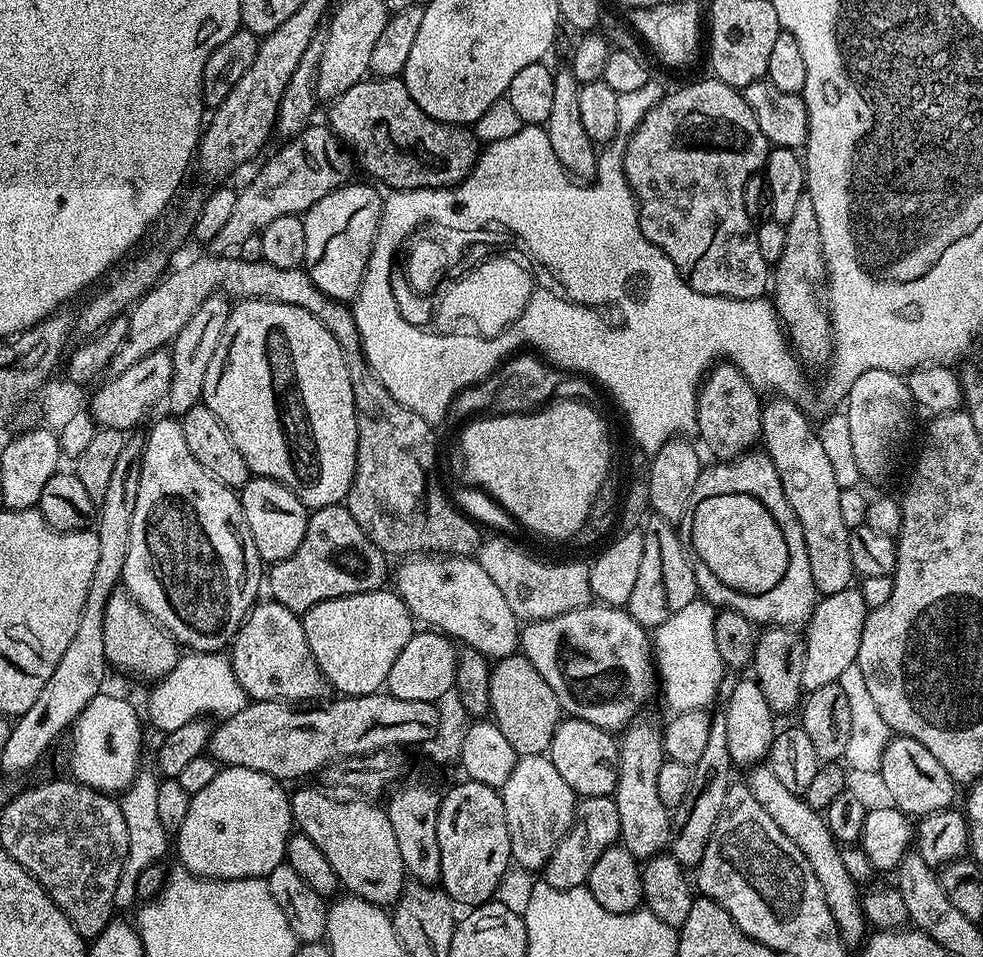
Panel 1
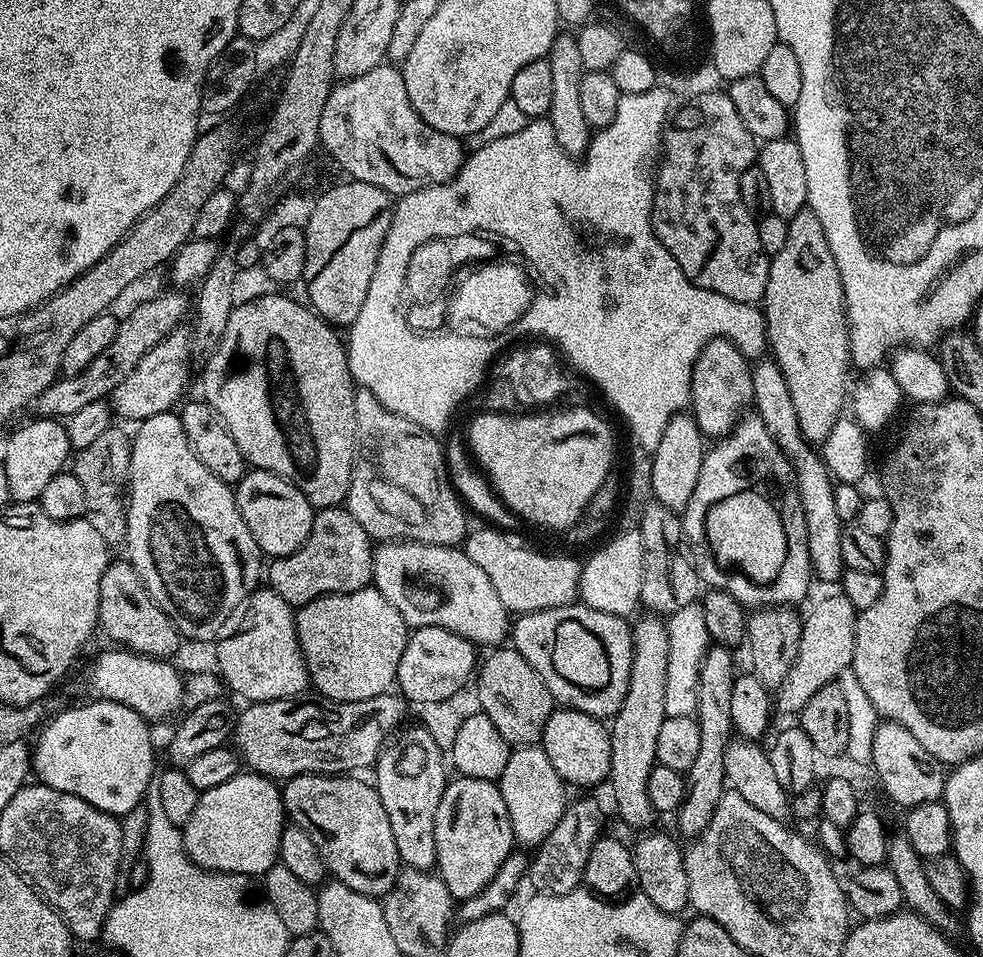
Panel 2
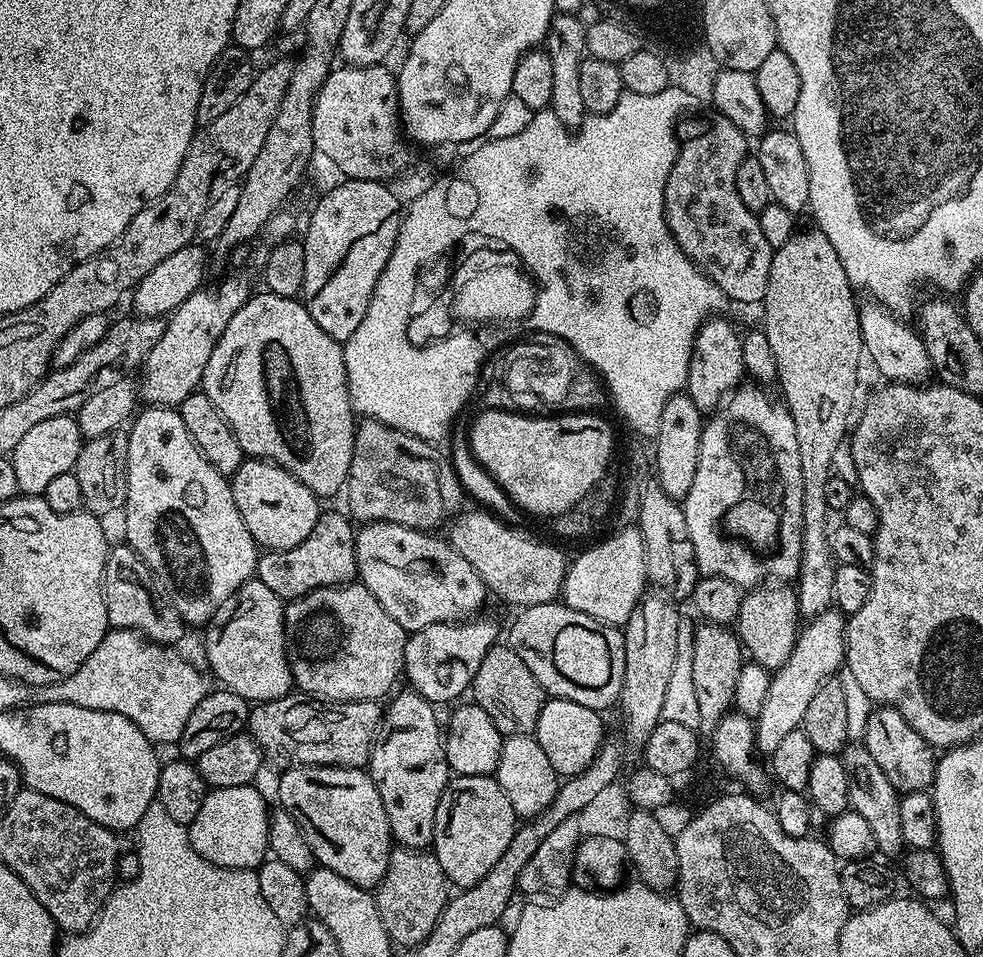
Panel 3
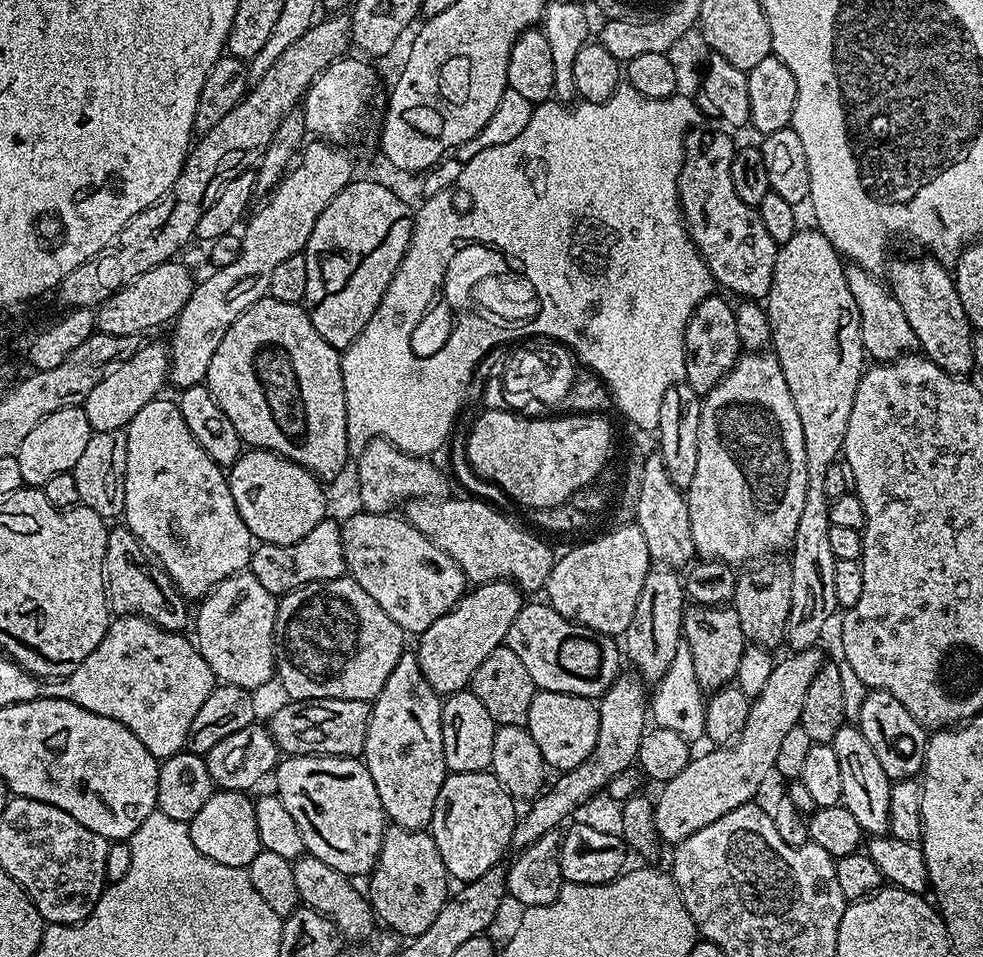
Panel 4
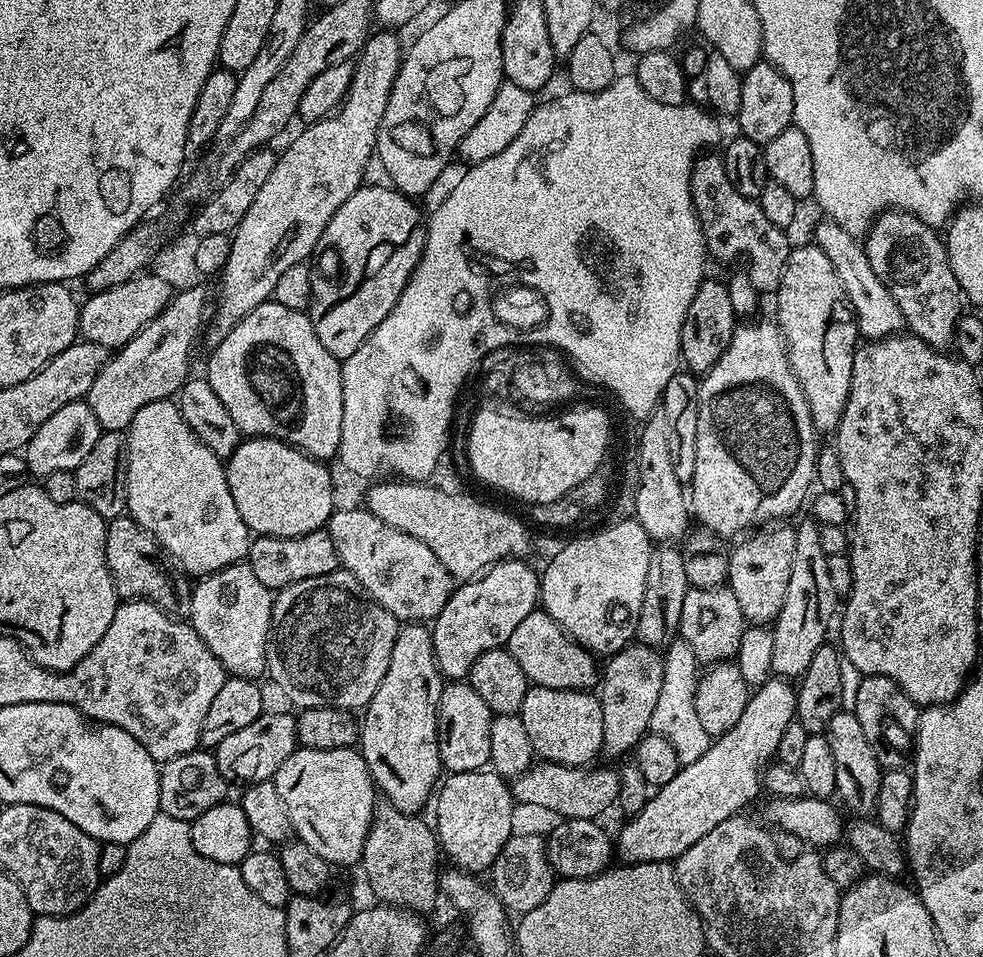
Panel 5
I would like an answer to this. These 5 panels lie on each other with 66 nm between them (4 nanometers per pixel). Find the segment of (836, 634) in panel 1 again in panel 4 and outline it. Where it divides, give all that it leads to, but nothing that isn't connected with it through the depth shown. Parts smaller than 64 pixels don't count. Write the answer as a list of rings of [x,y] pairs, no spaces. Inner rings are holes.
[[[813,646],[804,651],[793,651],[789,660],[776,662],[766,686],[762,686],[762,694],[758,694],[752,701],[746,718],[746,726],[742,726],[740,735],[727,746],[717,747],[716,752],[708,752],[705,756],[693,755],[686,770],[682,774],[663,781],[660,797],[655,797],[656,805],[656,835],[665,845],[680,844],[690,834],[702,830],[702,826],[710,826],[710,822],[718,822],[722,814],[730,814],[738,806],[755,801],[756,791],[764,784],[764,779],[773,775],[778,758],[778,749],[789,730],[794,730],[800,722],[802,701],[806,699],[806,690],[810,690],[810,682],[818,674],[820,665],[825,663],[826,656],[819,652],[819,647]]]

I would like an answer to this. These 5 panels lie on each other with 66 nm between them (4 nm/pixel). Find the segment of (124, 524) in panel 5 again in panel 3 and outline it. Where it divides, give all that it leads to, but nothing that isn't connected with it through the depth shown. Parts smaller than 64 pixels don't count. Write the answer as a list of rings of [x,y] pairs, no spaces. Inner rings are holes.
[[[127,543],[113,547],[106,558],[104,567],[104,601],[109,625],[113,629],[128,628],[138,632],[147,640],[165,646],[179,645],[183,638],[186,625],[178,614],[178,610],[159,591],[155,592],[144,579],[149,579],[150,573],[143,560]]]

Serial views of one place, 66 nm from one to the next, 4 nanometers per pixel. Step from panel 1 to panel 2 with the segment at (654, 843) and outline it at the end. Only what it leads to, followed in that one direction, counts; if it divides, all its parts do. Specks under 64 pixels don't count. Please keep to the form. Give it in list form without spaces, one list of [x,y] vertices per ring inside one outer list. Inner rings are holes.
[[[637,615],[632,630],[632,666],[628,693],[616,715],[610,720],[610,774],[612,796],[616,799],[616,812],[624,824],[636,830],[648,830],[653,827],[652,819],[658,813],[652,809],[650,794],[646,782],[650,782],[650,770],[657,763],[658,730],[666,716],[666,662],[670,638],[667,623],[659,615]]]

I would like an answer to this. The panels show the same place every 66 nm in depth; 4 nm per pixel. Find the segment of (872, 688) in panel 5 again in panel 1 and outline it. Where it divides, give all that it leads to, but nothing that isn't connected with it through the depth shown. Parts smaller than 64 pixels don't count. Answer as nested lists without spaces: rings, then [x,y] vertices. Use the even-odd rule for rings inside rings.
[[[893,735],[889,739],[880,763],[880,774],[886,782],[887,789],[894,798],[895,807],[909,818],[919,818],[926,814],[934,814],[934,810],[953,807],[958,791],[956,781],[946,774],[942,762],[922,746],[922,742],[914,742],[914,738]]]

